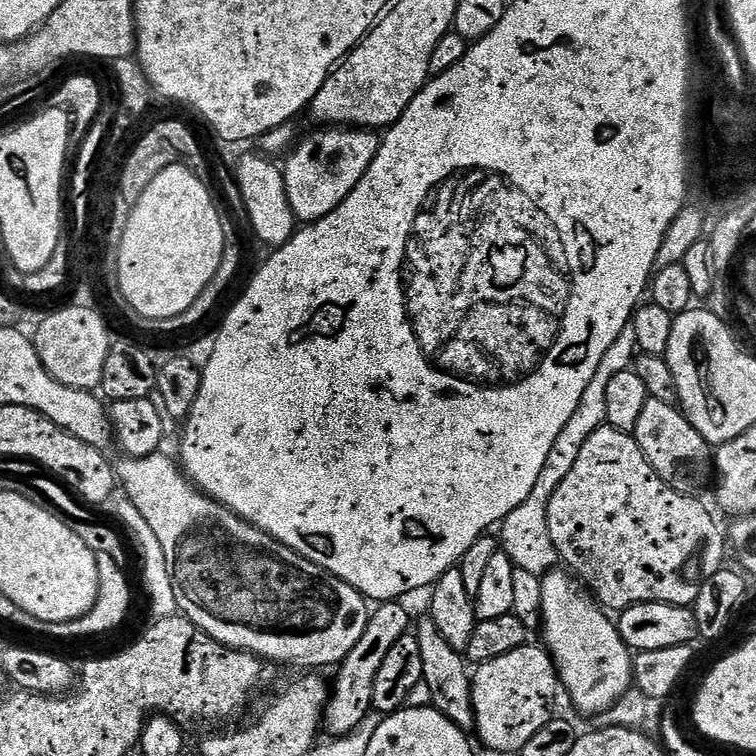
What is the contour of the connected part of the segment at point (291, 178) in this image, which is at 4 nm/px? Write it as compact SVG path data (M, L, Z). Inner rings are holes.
M324 126L301 139L287 153L282 171L286 182L286 198L297 221L311 222L326 218L345 200L349 190L358 186L380 149L381 137L367 128Z

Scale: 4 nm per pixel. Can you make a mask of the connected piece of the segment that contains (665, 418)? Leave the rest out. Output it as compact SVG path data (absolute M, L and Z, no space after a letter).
M648 399L645 408L642 409L642 415L638 417L634 435L650 466L654 466L657 474L671 488L696 490L692 488L700 488L707 482L708 472L710 476L714 468L714 456L710 445L704 441L702 434L698 434L698 430L694 430L694 426L676 404Z

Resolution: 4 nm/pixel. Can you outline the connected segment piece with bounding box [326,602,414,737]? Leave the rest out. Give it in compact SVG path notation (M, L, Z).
M400 602L377 603L368 617L366 634L358 638L358 646L354 646L354 650L350 650L347 658L338 665L337 672L340 673L336 676L336 684L334 680L330 688L330 711L326 716L326 728L332 731L333 737L350 734L373 711L374 678L382 667L382 661L386 654L390 654L398 638L409 635L414 624L402 605Z

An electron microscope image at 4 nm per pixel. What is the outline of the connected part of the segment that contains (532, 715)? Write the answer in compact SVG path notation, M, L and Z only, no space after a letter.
M529 642L518 650L510 650L510 654L502 654L502 658L494 658L488 660L485 664L479 665L475 669L474 675L471 677L472 682L472 698L473 712L476 715L475 735L480 735L480 740L492 752L512 752L518 754L526 746L526 742L530 742L530 738L534 738L534 734L538 734L538 730L542 730L542 726L546 726L554 718L552 707L556 704L556 688L558 690L558 671L553 664L553 659L543 647L535 648L535 643Z

